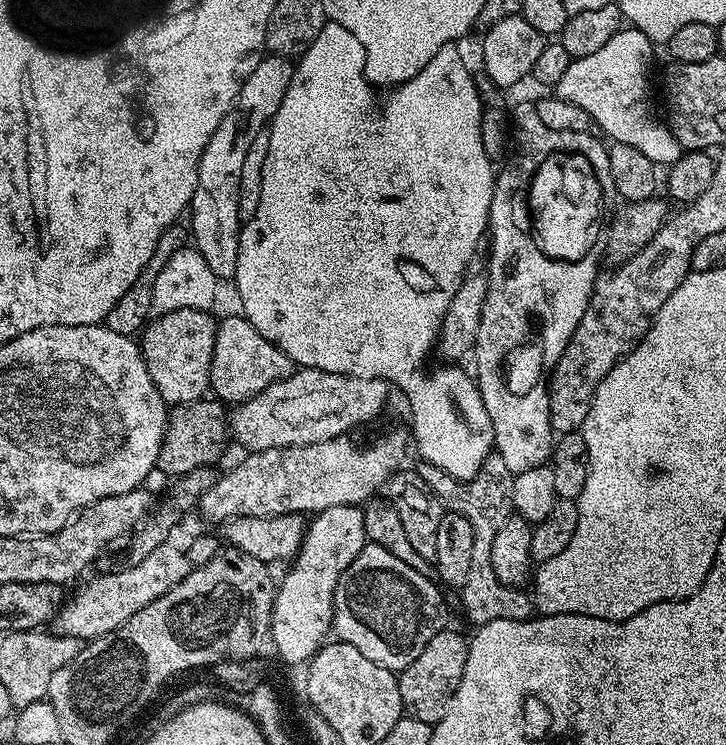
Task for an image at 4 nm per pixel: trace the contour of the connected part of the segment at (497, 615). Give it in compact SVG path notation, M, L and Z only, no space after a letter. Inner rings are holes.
M500 456L488 457L484 468L472 480L455 480L443 470L439 472L424 472L421 476L424 484L440 501L441 509L449 513L464 516L472 527L474 538L474 554L470 562L470 575L466 578L464 587L459 589L458 596L462 600L465 612L474 626L498 622L499 620L526 620L533 615L534 600L524 593L523 587L508 588L494 574L494 566L490 566L490 546L494 542L494 534L513 515L512 487L514 477L504 480L504 472L492 472L492 468L500 468Z

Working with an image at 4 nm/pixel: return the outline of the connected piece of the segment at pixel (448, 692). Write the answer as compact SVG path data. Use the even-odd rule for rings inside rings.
M445 630L434 634L430 642L426 642L426 650L410 662L403 672L399 673L400 697L405 713L418 722L434 725L446 714L446 706L450 706L450 698L454 698L454 690L458 690L458 682L462 682L462 670L466 670L468 657L467 639L463 640L456 632Z

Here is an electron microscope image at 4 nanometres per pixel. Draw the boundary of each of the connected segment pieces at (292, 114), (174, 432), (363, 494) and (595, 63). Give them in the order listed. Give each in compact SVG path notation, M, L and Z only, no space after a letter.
M325 22L318 38L314 38L311 46L299 53L286 98L282 98L282 106L278 106L267 129L270 150L262 166L262 198L258 198L258 210L254 210L250 219L243 221L240 229L234 285L236 284L236 292L240 295L240 304L244 307L244 319L250 321L254 330L262 334L262 338L286 353L293 365L343 376L385 380L393 389L403 393L414 374L420 376L422 368L429 363L428 355L434 352L446 310L450 310L450 302L454 294L458 294L458 286L462 286L464 277L469 275L468 263L471 262L480 239L485 239L494 187L494 168L492 172L493 161L482 146L482 101L476 91L476 80L468 73L458 49L437 47L434 63L422 76L422 80L428 83L428 88L422 89L420 96L428 100L428 104L421 106L420 112L424 116L417 118L413 132L407 132L406 117L392 117L388 108L376 112L378 104L372 100L372 96L368 96L370 88L365 86L364 80L360 80L360 60L364 60L360 44L356 44L356 40L344 32L344 27L331 22Z
M215 398L175 405L168 413L157 469L171 478L179 478L182 474L190 474L190 470L219 465L224 447L230 444L230 416L224 408L225 405Z
M392 428L381 434L377 440L369 444L352 444L352 436L345 434L317 444L306 446L290 446L289 448L271 448L261 452L248 452L241 464L236 464L228 473L217 475L214 486L202 494L198 505L208 520L227 522L239 516L250 518L266 518L267 516L282 516L286 512L297 514L317 514L329 510L332 506L359 505L363 506L377 495L376 492L385 487L388 481L405 467L404 455L410 448L410 436L407 431Z
M621 27L614 38L598 50L598 54L573 59L572 64L566 66L566 74L562 74L560 81L554 85L554 92L566 102L582 106L582 110L590 114L595 127L600 127L599 131L609 141L642 150L642 154L658 166L671 166L680 161L682 149L671 128L661 117L659 120L652 109L652 88L648 85L652 48L654 42L642 34L642 30Z

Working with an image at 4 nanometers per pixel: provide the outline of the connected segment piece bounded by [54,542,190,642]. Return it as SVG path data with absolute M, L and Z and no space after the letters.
M172 542L158 545L153 552L143 553L140 559L144 560L121 572L108 572L90 581L73 600L71 597L54 617L55 631L61 636L76 636L82 642L107 637L122 627L135 612L150 606L154 598L162 598L166 590L178 586L190 570L187 551L183 547L175 548Z

